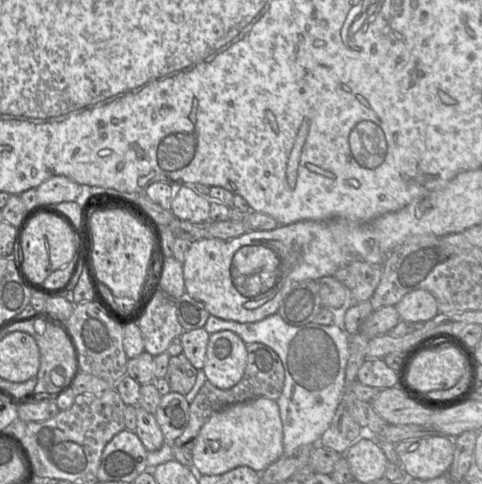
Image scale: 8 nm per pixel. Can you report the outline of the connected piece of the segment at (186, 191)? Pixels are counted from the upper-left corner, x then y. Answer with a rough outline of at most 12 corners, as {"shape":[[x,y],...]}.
{"shape":[[174,186],[171,212],[191,223],[210,221],[211,199]]}

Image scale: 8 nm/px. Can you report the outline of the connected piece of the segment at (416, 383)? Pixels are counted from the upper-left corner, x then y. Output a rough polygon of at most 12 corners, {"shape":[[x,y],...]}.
{"shape":[[454,347],[419,353],[407,384],[417,392],[448,390],[465,372]]}

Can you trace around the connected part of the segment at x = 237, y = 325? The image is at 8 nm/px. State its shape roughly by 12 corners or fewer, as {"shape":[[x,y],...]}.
{"shape":[[210,315],[277,353],[283,457],[318,445],[346,392],[350,336],[336,325]]}

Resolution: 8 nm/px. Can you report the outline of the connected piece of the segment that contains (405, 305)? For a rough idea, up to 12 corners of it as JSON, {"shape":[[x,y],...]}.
{"shape":[[423,289],[394,306],[403,321],[428,321],[439,313],[436,298]]}

